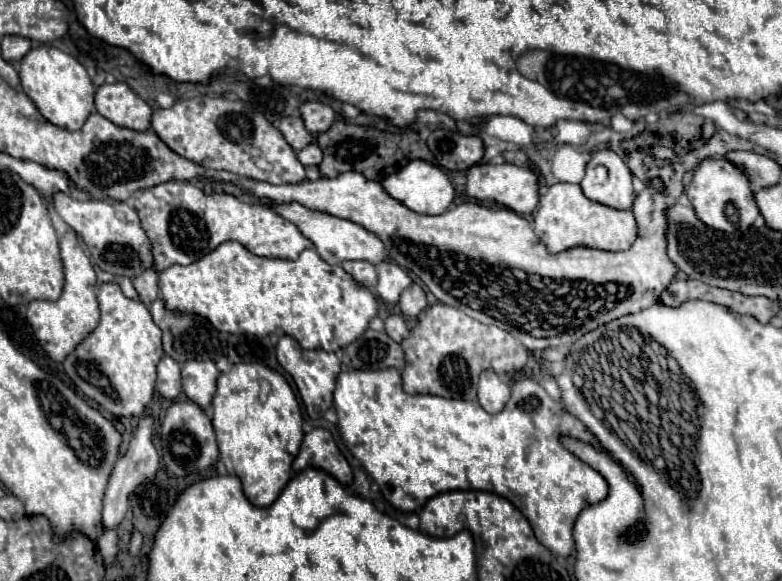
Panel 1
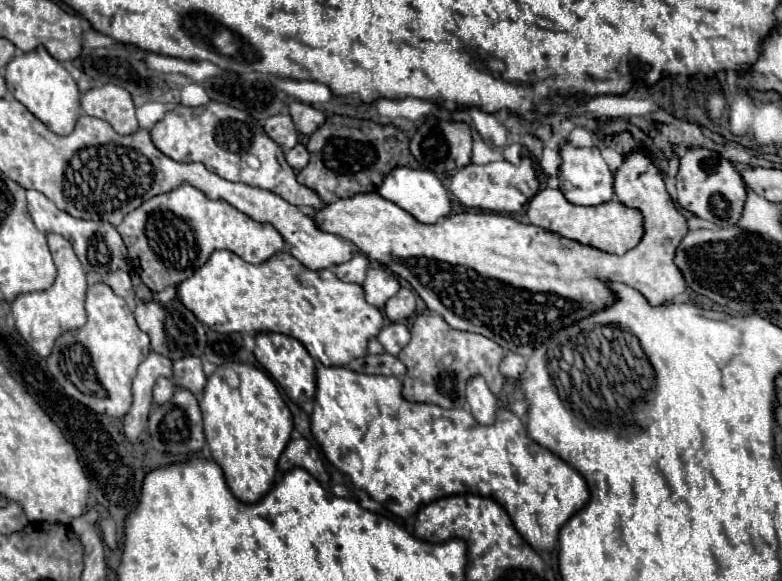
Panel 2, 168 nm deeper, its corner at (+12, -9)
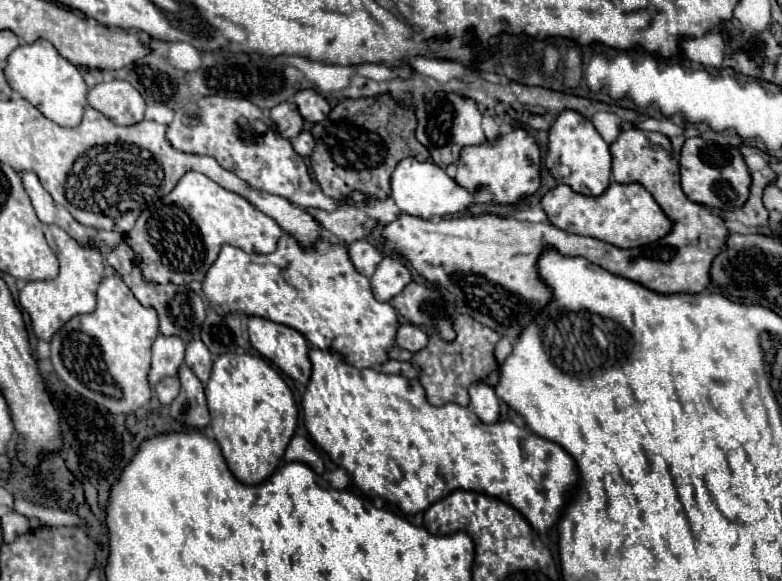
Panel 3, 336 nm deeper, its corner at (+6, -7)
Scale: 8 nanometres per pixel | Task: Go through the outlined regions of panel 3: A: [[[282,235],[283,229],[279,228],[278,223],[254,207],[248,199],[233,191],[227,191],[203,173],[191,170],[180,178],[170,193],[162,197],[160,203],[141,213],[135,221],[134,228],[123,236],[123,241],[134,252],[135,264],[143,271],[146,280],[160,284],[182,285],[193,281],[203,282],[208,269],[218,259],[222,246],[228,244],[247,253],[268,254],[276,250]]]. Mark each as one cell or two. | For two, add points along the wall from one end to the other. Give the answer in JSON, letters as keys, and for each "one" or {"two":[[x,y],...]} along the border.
{"A":"one"}

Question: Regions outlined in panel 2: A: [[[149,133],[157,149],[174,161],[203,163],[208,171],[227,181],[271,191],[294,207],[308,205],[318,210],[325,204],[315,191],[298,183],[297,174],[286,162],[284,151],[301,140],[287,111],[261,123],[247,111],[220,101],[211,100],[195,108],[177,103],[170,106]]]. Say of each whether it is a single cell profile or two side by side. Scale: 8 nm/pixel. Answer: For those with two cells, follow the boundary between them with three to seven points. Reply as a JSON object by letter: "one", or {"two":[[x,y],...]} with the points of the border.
{"A":{"two":[[262,123],[263,130],[283,151]]}}

